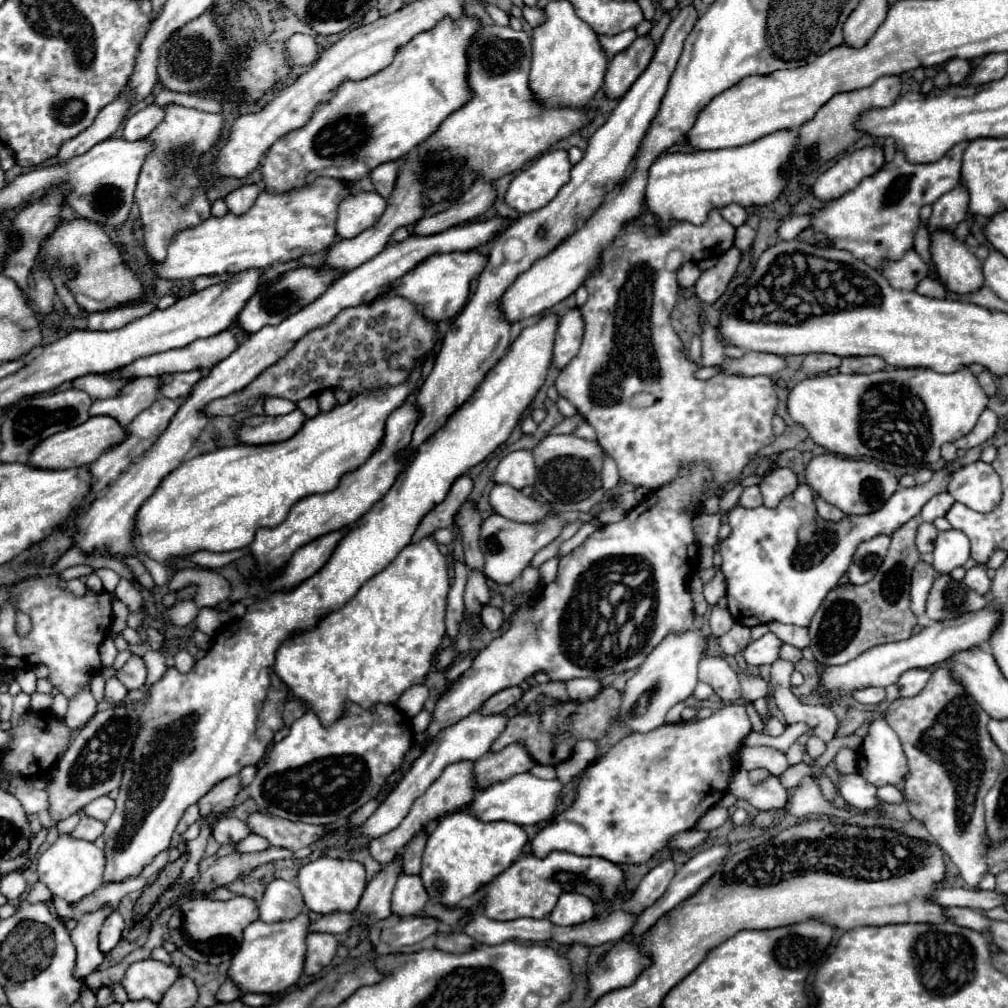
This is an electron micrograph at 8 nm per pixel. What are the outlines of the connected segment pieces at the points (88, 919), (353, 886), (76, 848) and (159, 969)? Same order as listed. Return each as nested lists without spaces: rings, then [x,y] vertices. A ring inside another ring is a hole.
[[[100,909],[94,913],[82,915],[76,929],[72,931],[72,943],[76,947],[76,965],[74,965],[74,977],[78,981],[84,981],[92,971],[98,969],[104,955],[98,949],[98,931],[104,923],[104,917],[112,909]]]
[[[318,857],[304,867],[300,867],[296,877],[298,889],[304,897],[304,905],[314,913],[334,913],[334,911],[352,911],[358,907],[358,901],[366,889],[366,871],[364,865],[352,859],[330,859]]]
[[[60,835],[54,845],[50,845],[38,859],[38,877],[42,883],[48,885],[54,897],[62,897],[68,903],[76,903],[82,897],[94,893],[102,885],[102,871],[104,871],[104,851],[98,849],[94,843],[76,839],[72,835]]]
[[[144,959],[128,967],[122,985],[128,993],[128,999],[150,999],[154,1003],[160,1003],[164,993],[178,977],[180,969],[176,965],[168,965],[156,959]]]

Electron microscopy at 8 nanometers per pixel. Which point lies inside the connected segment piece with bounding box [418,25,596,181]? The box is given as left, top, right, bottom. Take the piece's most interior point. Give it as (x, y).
(503, 127)

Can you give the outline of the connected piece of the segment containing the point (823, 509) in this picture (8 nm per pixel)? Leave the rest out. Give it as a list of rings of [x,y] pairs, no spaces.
[[[814,495],[814,503],[816,503],[816,511],[822,519],[828,519],[828,521],[840,521],[844,517],[844,513],[840,509],[836,509],[834,505],[826,503],[822,497]]]

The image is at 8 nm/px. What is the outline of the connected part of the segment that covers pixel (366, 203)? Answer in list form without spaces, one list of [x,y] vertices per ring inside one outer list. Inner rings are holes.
[[[352,191],[338,205],[336,233],[342,239],[370,229],[386,211],[386,199],[376,191]]]

